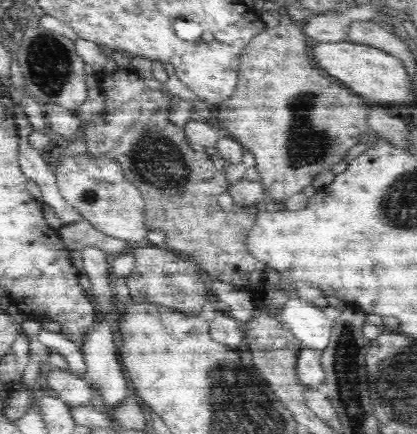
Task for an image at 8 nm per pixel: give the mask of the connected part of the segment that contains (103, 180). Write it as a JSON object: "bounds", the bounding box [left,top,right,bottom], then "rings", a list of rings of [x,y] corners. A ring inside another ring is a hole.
{"bounds":[57,154,149,245],"rings":[[[85,154],[77,158],[65,158],[57,164],[57,186],[62,197],[99,232],[127,240],[133,245],[145,243],[149,230],[145,226],[145,201],[141,190],[129,182],[124,169],[116,160],[107,156],[97,157],[101,157],[101,160]]]}

